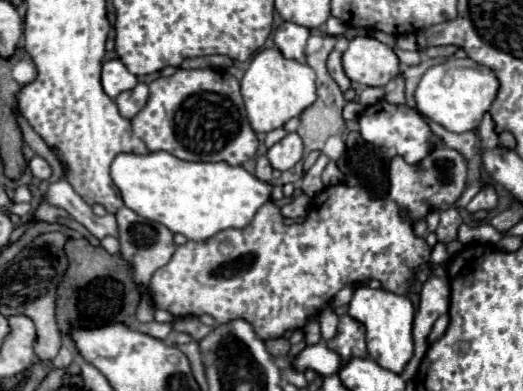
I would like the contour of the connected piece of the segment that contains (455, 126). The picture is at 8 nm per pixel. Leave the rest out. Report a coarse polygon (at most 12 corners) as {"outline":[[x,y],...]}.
{"outline":[[450,58],[424,72],[416,108],[450,132],[478,128],[490,68]]}

